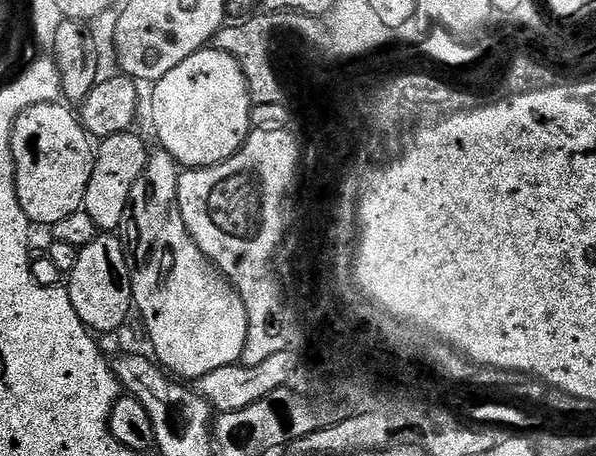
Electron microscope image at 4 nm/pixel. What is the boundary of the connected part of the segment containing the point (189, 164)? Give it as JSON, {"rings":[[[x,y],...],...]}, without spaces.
{"rings":[[[204,49],[193,53],[177,69],[165,73],[150,88],[151,91],[151,127],[159,138],[158,146],[175,159],[183,169],[212,167],[229,157],[233,157],[243,148],[247,136],[253,130],[251,111],[253,108],[247,81],[239,63],[227,52],[216,49]]]}

